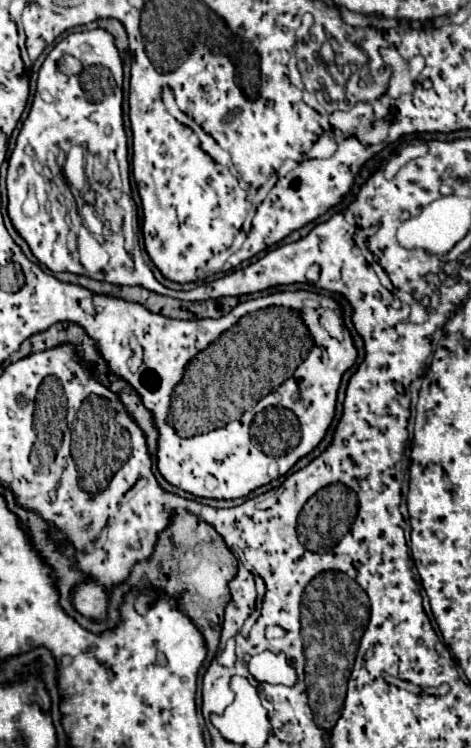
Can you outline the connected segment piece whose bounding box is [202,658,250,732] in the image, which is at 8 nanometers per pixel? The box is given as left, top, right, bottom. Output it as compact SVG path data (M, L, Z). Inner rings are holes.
M216 658L208 666L208 674L204 674L204 680L202 680L202 714L204 714L206 726L210 732L214 726L208 722L208 716L212 712L222 714L224 708L234 700L234 692L228 686L228 678L235 675L249 678L247 664L240 661L232 668L222 668Z

